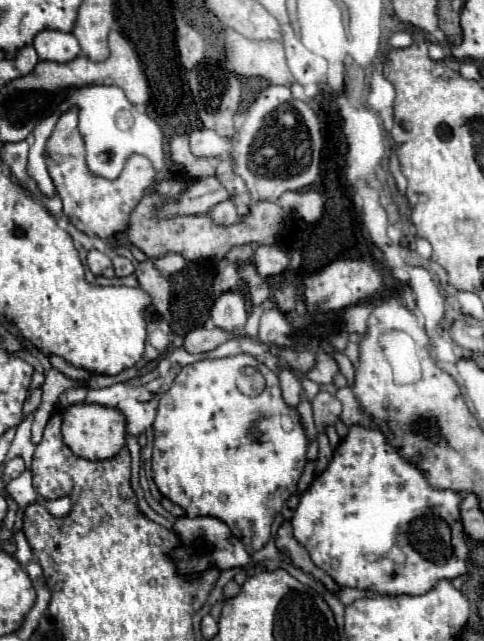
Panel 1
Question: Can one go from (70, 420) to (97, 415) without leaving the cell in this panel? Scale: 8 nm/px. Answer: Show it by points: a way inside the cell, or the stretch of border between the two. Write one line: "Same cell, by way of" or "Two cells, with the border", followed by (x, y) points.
Same cell, by way of (80, 419)

